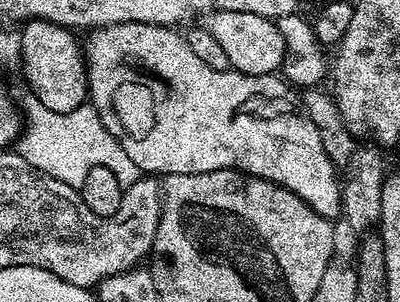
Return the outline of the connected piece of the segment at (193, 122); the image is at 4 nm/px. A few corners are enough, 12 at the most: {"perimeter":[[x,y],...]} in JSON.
{"perimeter":[[89,30],[89,104],[143,174],[236,169],[339,216],[281,76]]}

